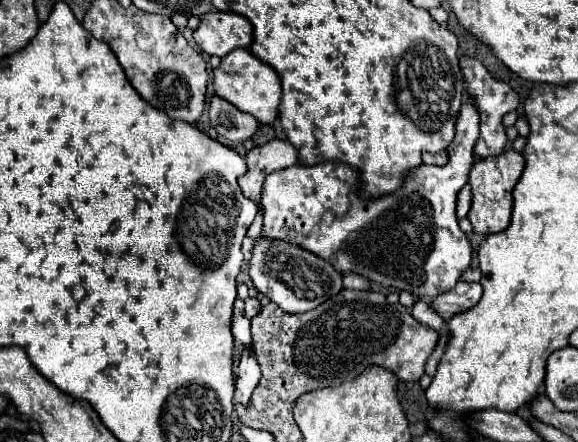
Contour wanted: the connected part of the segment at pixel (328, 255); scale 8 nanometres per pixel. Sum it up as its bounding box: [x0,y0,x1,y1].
[260,96,480,300]

